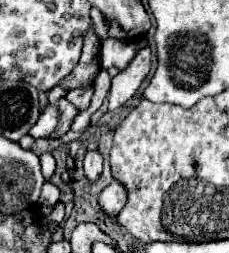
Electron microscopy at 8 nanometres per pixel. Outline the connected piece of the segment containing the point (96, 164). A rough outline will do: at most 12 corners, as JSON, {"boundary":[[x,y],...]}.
{"boundary":[[86,152],[84,174],[90,184],[102,174],[100,152]]}

